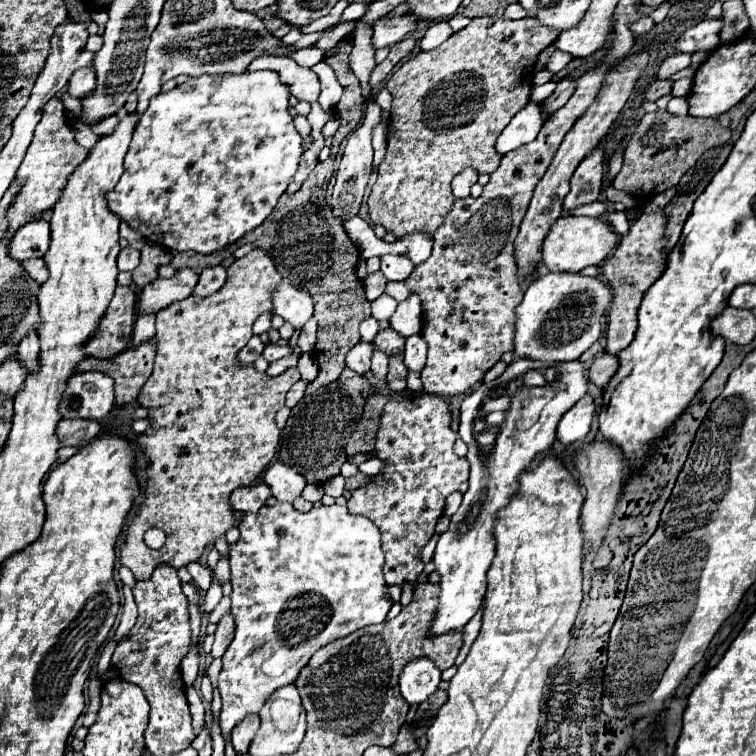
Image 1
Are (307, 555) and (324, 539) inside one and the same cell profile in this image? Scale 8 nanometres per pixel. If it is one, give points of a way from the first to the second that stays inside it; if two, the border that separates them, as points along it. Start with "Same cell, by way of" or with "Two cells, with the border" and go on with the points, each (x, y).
Same cell, by way of (315, 549)

